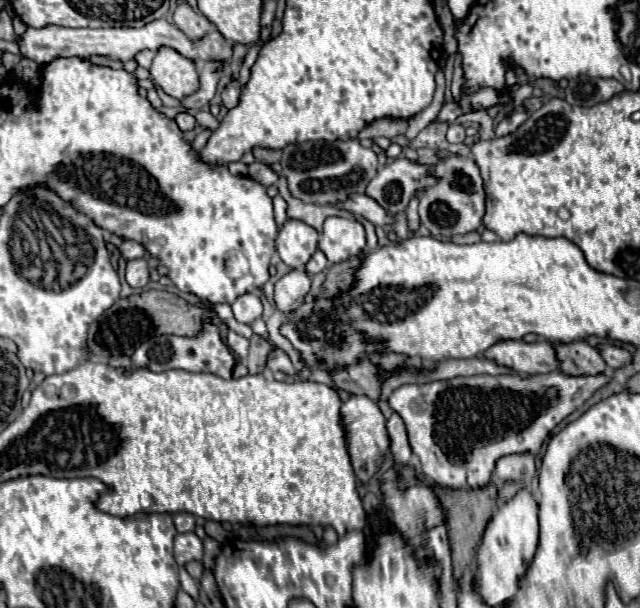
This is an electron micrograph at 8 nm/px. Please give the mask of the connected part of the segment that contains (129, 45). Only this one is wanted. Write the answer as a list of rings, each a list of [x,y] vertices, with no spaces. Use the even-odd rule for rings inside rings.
[[[156,19],[154,23],[148,23],[146,27],[140,27],[140,29],[130,29],[130,27],[120,27],[120,29],[72,29],[72,27],[58,27],[58,25],[46,25],[46,27],[40,27],[40,29],[28,27],[20,37],[16,37],[16,43],[20,47],[22,57],[36,61],[40,67],[50,63],[50,59],[62,57],[62,55],[66,55],[66,57],[108,55],[108,57],[118,59],[118,61],[128,61],[142,49],[158,51],[160,47],[172,47],[192,61],[194,59],[204,59],[204,61],[218,59],[224,65],[228,65],[228,61],[232,57],[232,47],[226,43],[226,39],[218,31],[212,31],[210,35],[206,35],[200,41],[192,41],[174,23],[168,23],[166,19]]]

